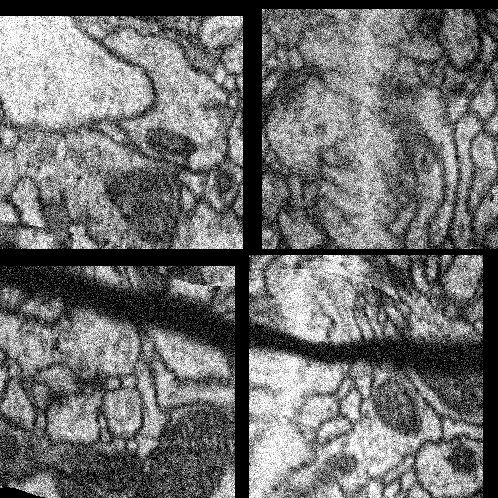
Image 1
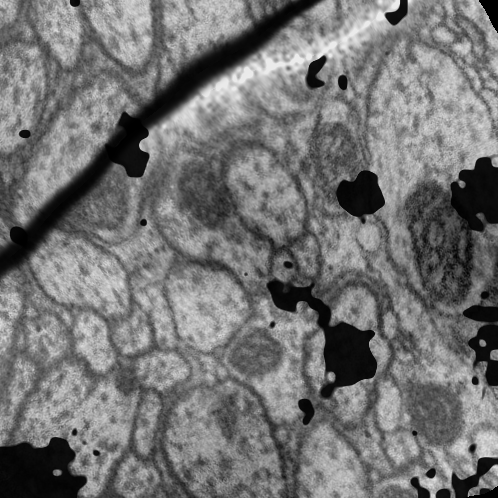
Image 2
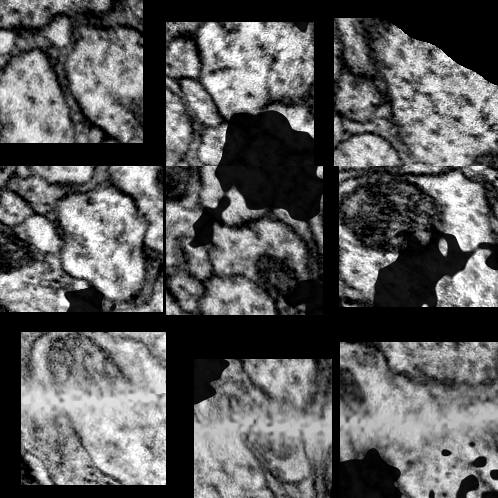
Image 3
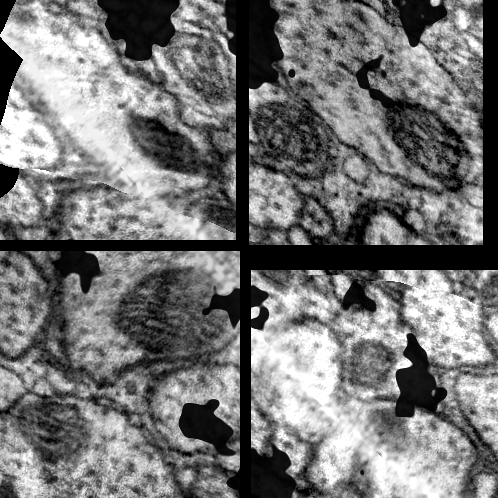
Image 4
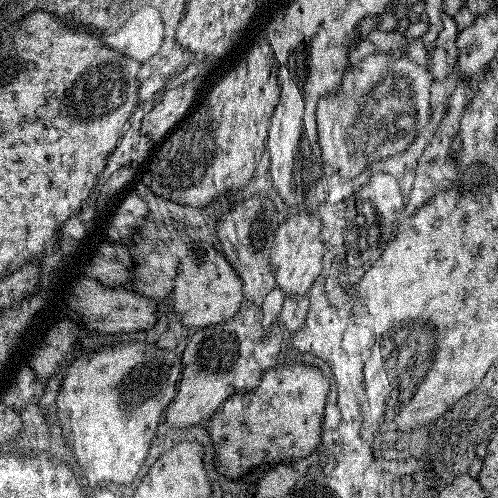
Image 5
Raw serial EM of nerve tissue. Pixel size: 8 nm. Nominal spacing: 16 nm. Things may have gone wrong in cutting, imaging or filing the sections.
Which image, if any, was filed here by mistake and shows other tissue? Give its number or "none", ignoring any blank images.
1

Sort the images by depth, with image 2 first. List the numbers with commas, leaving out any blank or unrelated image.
2, 3, 4, 5

